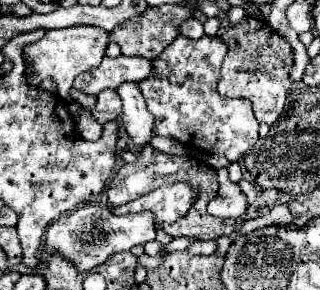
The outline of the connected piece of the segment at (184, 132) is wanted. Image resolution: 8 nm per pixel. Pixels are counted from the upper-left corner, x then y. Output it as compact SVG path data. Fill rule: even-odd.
M205 34L199 40L177 36L153 60L153 74L139 82L139 90L155 116L155 134L175 138L181 144L195 144L207 154L219 154L235 162L255 146L259 124L249 102L221 98L215 90L225 52L227 46L217 36Z

